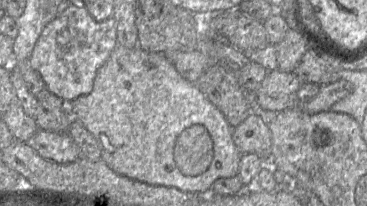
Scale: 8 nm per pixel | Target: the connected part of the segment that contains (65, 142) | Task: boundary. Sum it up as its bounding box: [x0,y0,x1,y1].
[27,129,81,164]

